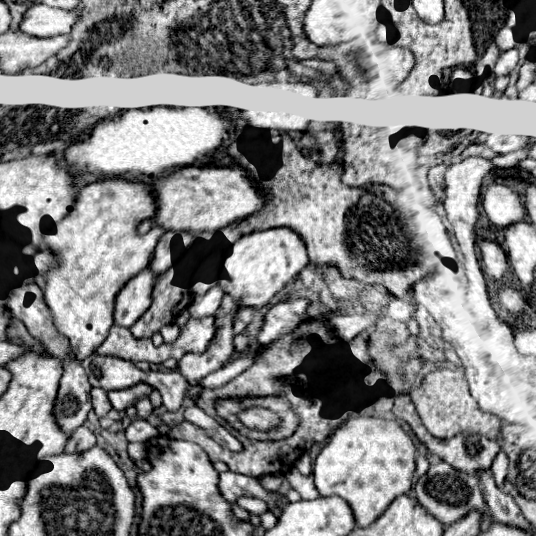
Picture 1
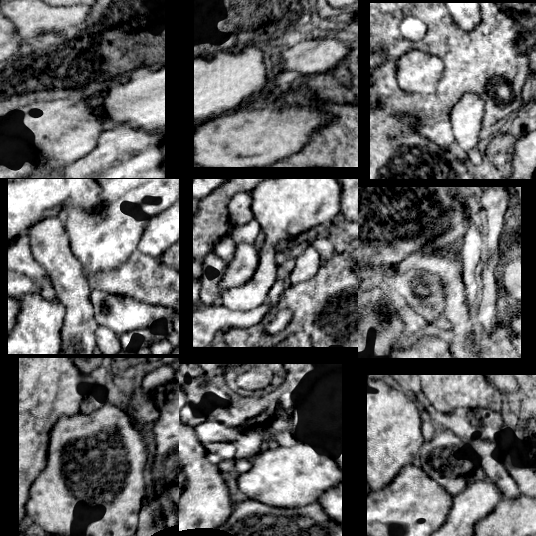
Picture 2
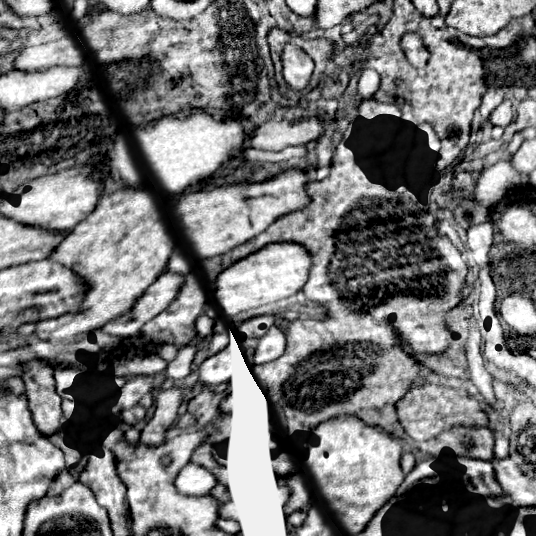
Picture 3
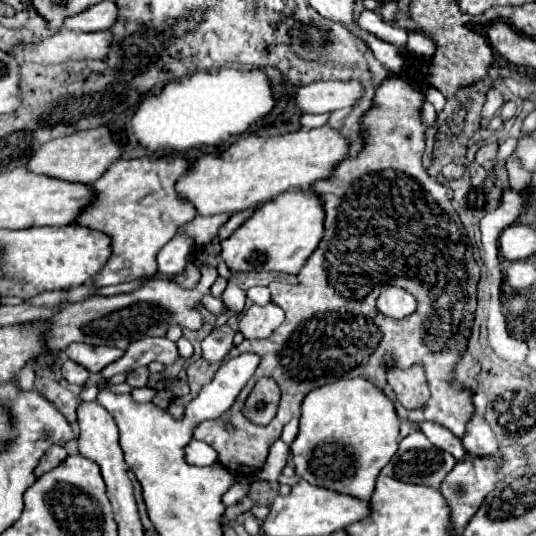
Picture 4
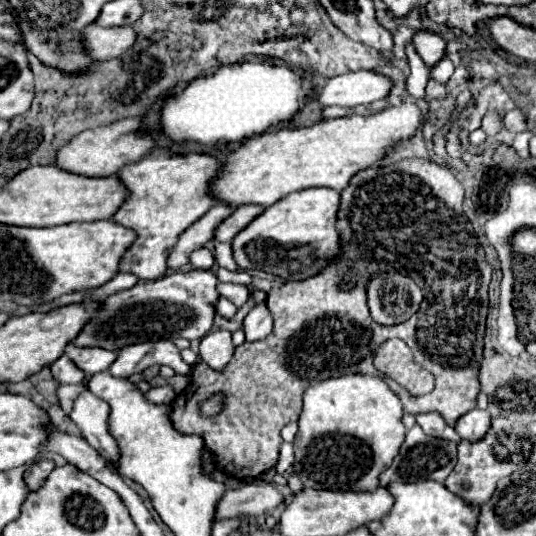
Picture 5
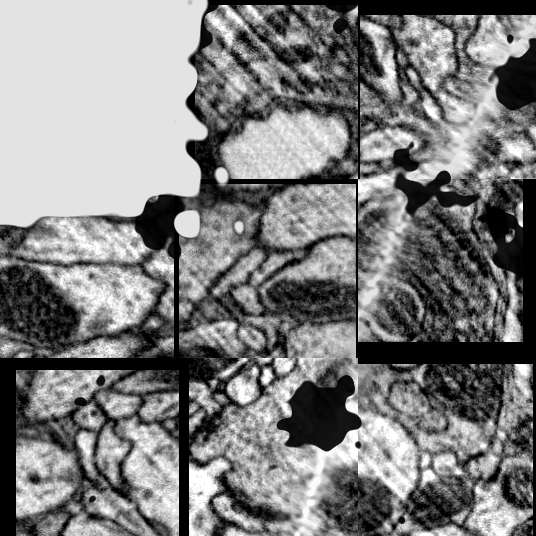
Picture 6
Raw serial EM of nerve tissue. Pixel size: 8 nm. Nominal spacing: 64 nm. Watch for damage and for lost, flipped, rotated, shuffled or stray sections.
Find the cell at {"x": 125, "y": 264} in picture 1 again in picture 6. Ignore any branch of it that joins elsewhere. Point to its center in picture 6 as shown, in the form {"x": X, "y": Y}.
{"x": 205, "y": 237}

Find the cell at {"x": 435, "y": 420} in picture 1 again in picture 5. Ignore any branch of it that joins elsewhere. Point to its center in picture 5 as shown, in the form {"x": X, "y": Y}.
{"x": 394, "y": 358}

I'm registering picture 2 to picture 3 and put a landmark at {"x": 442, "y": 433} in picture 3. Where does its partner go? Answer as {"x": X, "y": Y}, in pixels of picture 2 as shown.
{"x": 456, "y": 405}

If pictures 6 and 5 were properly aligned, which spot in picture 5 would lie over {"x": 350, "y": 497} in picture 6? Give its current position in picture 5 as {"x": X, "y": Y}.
{"x": 327, "y": 457}

